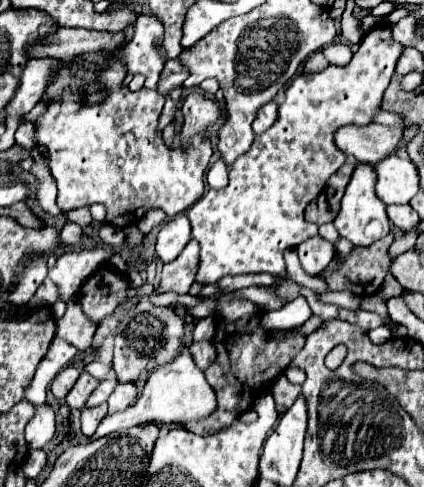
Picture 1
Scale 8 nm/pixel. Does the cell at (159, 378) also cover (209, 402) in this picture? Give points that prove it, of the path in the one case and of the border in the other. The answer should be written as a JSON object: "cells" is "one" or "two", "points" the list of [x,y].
{"cells":"one","points":[[187,390]]}

